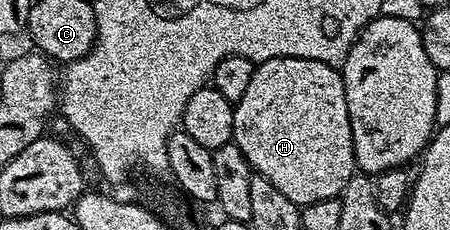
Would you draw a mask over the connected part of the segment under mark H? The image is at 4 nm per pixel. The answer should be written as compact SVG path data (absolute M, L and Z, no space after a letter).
M272 58L255 67L252 82L244 90L244 98L234 105L234 139L232 141L248 158L257 175L268 178L284 198L305 206L324 202L324 198L341 197L353 176L354 143L352 122L348 118L348 98L344 94L341 71L335 65L316 62L312 58Z

